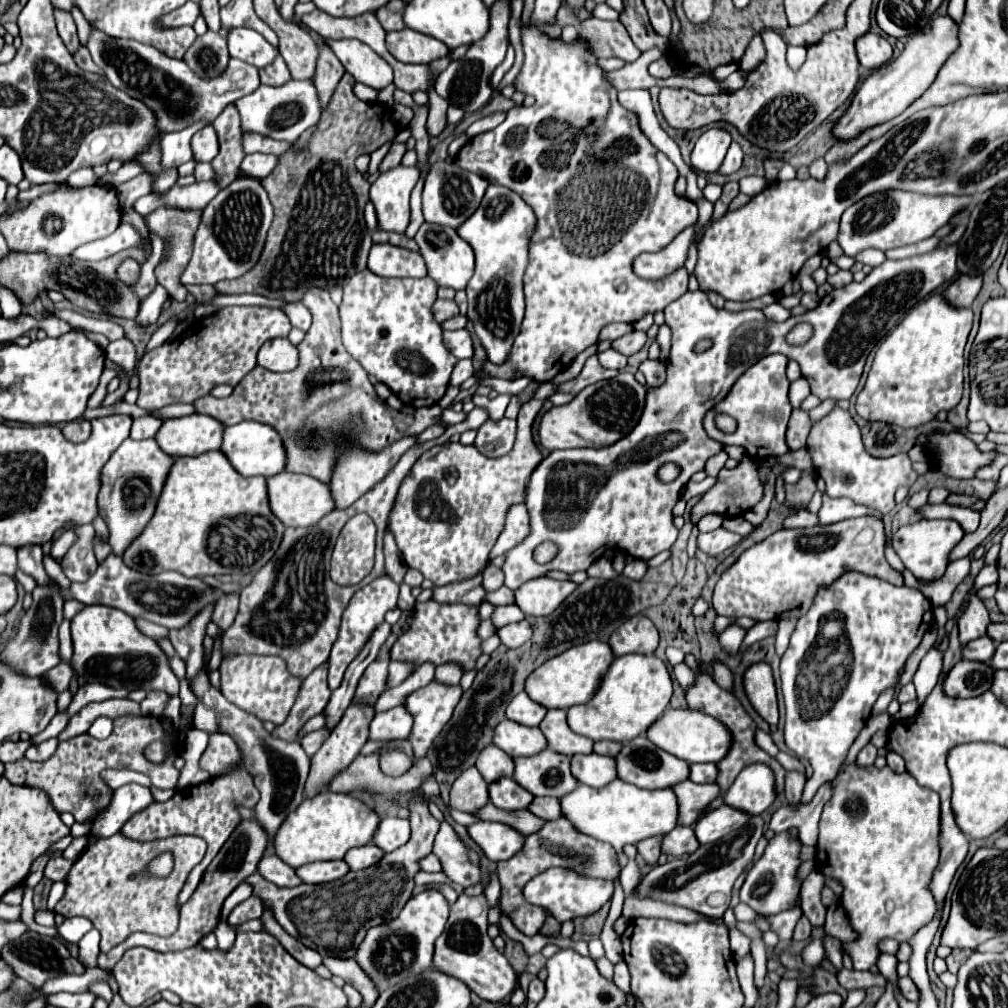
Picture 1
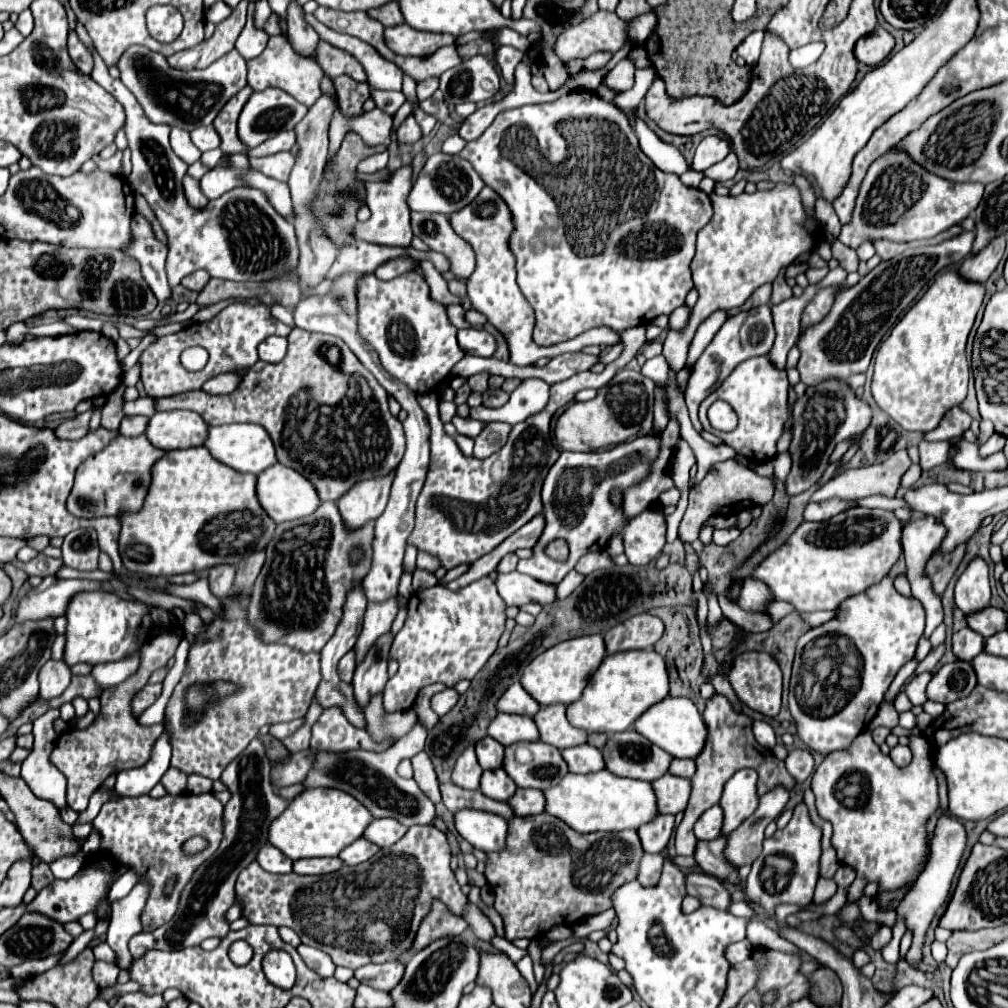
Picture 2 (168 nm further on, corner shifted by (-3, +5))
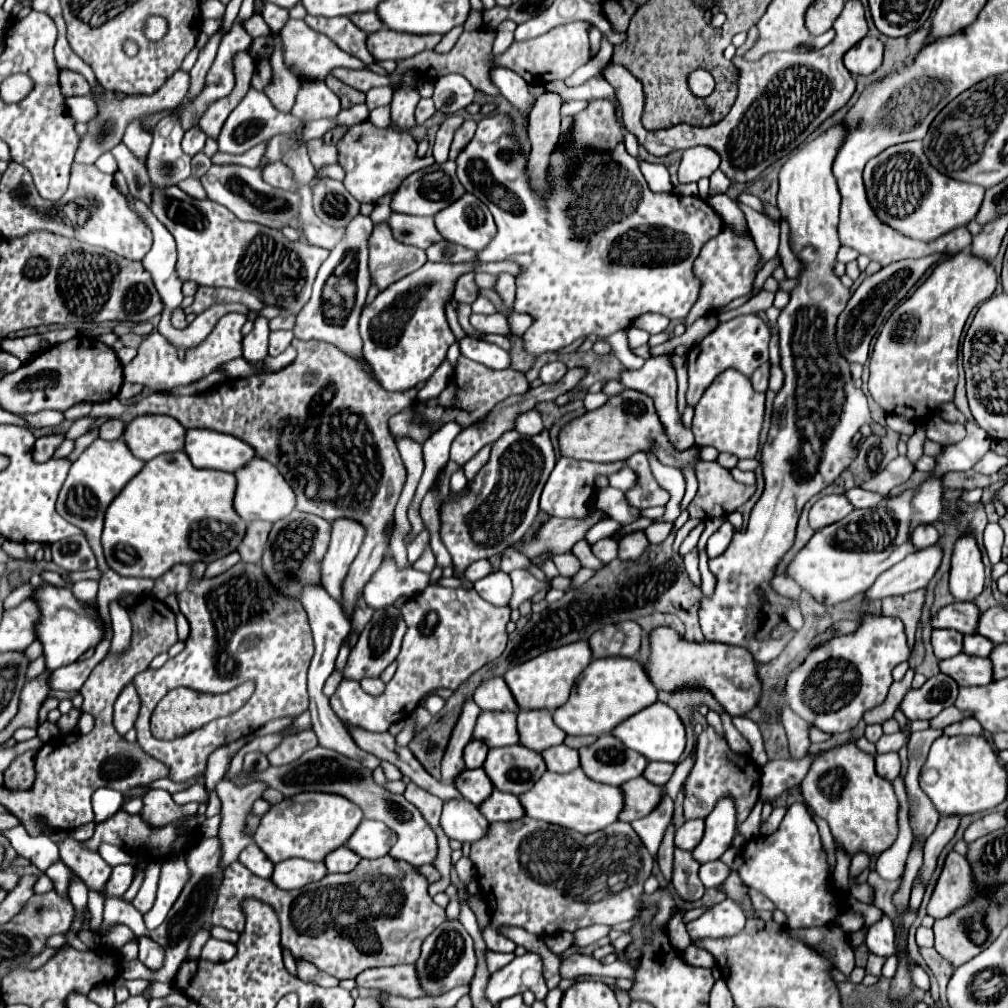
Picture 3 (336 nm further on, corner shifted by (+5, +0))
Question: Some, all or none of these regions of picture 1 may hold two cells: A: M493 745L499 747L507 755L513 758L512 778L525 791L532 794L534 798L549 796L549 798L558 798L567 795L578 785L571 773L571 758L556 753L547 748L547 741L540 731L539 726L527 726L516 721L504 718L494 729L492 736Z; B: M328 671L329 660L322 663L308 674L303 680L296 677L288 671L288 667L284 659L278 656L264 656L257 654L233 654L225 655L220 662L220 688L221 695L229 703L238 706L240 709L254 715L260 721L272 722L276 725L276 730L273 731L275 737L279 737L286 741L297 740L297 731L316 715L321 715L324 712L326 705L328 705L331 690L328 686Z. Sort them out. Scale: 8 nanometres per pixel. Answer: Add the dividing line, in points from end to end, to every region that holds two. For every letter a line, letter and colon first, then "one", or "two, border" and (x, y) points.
A: two, border (546, 748), (528, 756), (516, 755), (513, 758)
B: two, border (303, 680), (298, 696), (287, 716), (283, 722), (276, 726)

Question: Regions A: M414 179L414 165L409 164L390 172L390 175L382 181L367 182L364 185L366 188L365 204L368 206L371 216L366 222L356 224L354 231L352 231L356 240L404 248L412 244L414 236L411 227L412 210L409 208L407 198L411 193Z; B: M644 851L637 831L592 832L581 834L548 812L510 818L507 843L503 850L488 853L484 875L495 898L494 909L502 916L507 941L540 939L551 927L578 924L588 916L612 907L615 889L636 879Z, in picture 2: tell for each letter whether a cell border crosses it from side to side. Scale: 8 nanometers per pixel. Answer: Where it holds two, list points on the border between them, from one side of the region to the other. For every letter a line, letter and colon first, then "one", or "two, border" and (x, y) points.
A: one
B: one

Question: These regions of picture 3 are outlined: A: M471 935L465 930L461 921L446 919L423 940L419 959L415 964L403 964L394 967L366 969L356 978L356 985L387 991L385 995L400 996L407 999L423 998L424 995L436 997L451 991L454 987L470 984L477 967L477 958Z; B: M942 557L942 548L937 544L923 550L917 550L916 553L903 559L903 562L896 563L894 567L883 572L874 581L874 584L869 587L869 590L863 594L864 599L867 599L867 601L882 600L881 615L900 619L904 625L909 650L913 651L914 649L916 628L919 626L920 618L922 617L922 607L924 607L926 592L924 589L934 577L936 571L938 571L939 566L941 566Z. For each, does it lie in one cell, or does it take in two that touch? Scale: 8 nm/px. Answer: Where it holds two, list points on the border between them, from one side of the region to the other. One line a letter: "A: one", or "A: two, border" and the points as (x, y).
A: two, border (414, 964), (419, 984), (425, 994)
B: two, border (923, 589), (919, 588), (894, 596), (886, 596), (882, 600)

